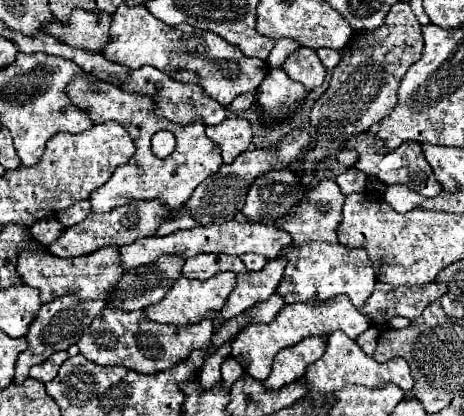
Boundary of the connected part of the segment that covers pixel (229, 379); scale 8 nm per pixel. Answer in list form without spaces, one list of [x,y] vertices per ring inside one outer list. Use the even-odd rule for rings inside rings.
[[[226,360],[222,366],[222,382],[224,388],[230,388],[232,382],[236,382],[236,378],[240,378],[240,374],[244,374],[242,366],[236,360]]]

